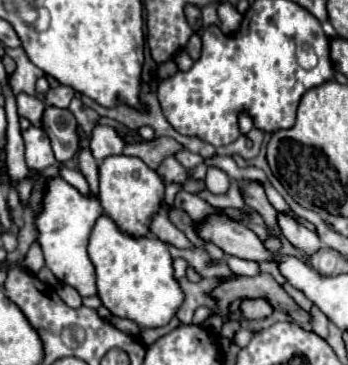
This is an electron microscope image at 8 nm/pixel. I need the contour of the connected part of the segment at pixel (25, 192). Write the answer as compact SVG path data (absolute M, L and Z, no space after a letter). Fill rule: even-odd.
M34 172L32 176L26 176L18 180L16 190L20 196L22 204L28 204L30 194L34 184L42 180L44 190L42 190L42 208L34 216L34 226L36 226L36 242L44 252L46 268L52 270L52 274L62 282L78 290L80 296L94 296L96 294L96 280L94 280L94 266L86 254L88 238L92 232L92 226L96 218L104 212L100 206L98 198L86 198L82 196L76 188L72 188L66 180L62 178L42 178L40 172Z

